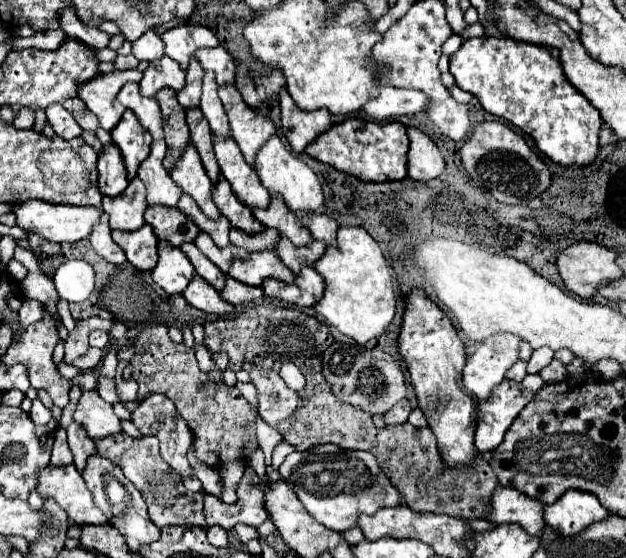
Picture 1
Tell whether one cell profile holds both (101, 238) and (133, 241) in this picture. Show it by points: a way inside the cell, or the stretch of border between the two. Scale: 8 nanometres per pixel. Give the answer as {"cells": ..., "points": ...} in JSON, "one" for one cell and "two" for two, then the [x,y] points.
{"cells":"two","points":[[112,231],[113,240],[125,251],[127,261]]}

